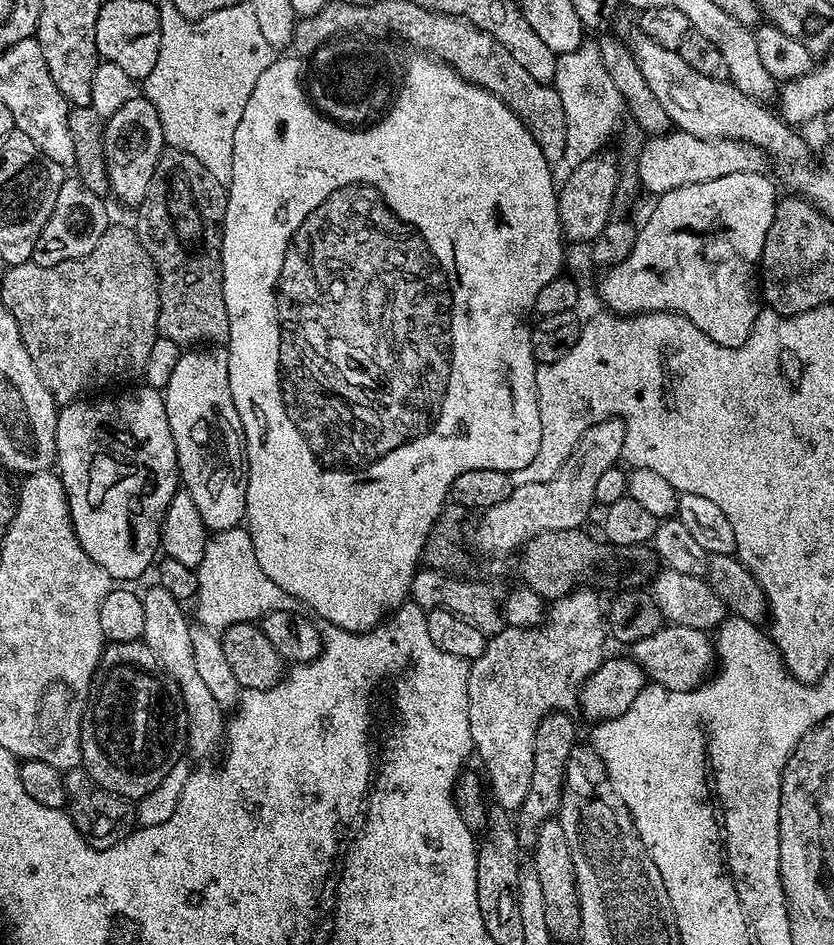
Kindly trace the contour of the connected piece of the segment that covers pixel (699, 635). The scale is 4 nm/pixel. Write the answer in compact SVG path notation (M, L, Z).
M668 624L650 638L642 638L631 645L630 656L640 664L645 677L653 685L669 692L689 692L691 688L705 683L706 677L713 671L716 650L713 637L705 629Z

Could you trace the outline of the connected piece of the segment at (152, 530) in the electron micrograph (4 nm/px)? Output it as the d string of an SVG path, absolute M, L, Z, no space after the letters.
M139 387L121 396L108 396L97 404L88 400L92 398L73 400L59 409L56 427L55 467L66 490L76 537L82 550L116 582L132 582L128 580L138 579L148 567L148 571L153 567L164 515L181 487L174 434L170 434L161 389Z

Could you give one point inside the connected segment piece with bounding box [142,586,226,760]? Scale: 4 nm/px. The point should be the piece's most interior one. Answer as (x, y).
(167, 632)

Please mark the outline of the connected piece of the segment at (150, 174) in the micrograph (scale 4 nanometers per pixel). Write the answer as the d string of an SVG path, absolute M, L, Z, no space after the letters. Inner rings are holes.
M142 94L134 95L118 114L104 120L104 157L108 171L108 187L111 195L117 196L124 204L139 204L146 198L146 186L150 186L150 178L154 178L154 170L160 161L160 154L166 145L162 134L162 122L158 118L158 110Z

